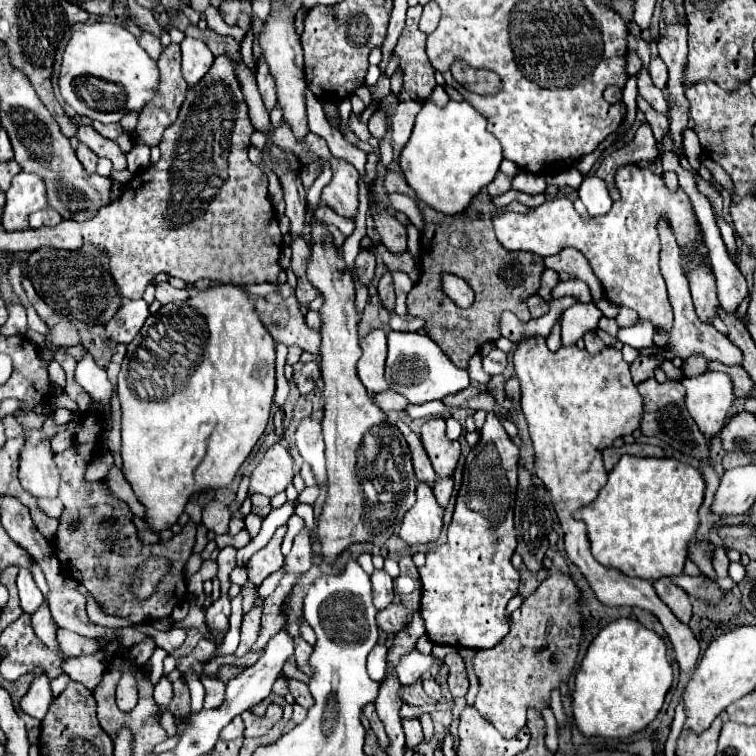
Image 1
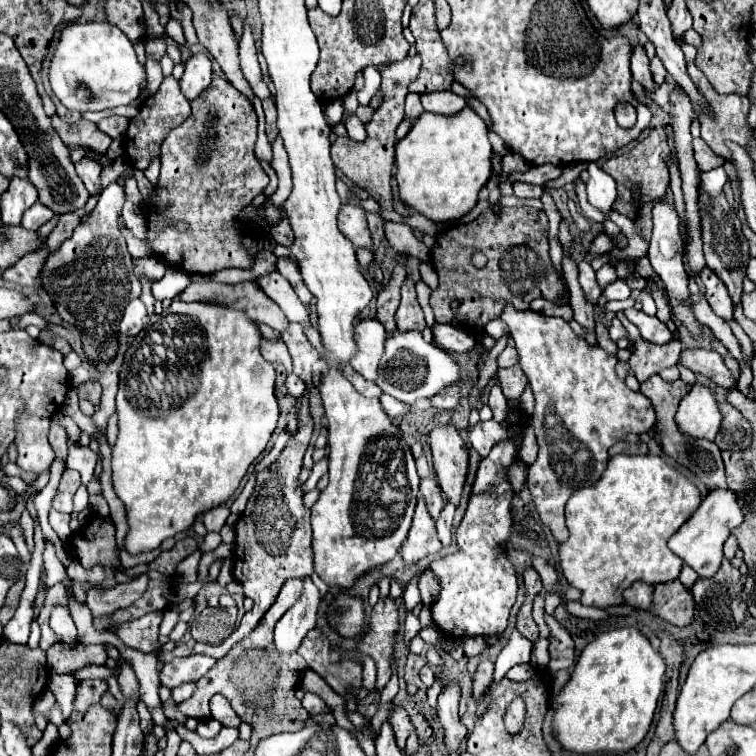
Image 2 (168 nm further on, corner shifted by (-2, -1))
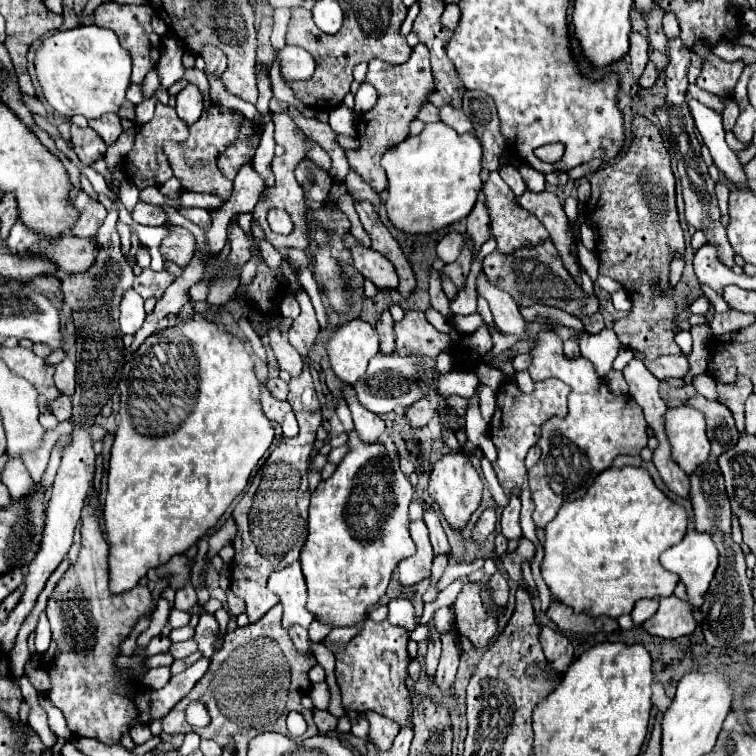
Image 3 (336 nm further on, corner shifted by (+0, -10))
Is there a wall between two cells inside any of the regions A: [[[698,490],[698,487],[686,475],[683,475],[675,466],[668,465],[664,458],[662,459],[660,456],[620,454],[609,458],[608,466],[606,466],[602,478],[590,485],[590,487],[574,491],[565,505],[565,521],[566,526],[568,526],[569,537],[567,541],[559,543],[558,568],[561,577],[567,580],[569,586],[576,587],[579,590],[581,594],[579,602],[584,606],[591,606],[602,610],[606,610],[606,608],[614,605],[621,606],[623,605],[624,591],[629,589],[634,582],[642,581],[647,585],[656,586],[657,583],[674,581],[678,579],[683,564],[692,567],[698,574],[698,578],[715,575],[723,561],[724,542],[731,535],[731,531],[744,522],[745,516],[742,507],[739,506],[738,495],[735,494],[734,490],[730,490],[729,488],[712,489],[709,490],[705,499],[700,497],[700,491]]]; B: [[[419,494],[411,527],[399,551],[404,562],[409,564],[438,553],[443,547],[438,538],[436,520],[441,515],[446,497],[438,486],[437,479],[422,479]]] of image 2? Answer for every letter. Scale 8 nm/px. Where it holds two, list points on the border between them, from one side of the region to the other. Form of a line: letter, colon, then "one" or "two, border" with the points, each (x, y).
A: two, border (703, 499), (681, 527), (667, 541), (667, 546), (683, 563)
B: two, border (420, 495), (426, 503), (426, 510), (435, 520)

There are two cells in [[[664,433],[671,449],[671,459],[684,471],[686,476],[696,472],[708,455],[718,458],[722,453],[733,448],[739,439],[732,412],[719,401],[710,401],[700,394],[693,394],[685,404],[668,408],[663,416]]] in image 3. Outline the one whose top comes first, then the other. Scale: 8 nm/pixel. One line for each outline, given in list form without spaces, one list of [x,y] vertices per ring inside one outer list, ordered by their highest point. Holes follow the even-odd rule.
[[[693,394],[685,405],[699,410],[707,421],[706,429],[711,445],[712,460],[733,448],[739,439],[732,412],[719,401],[710,401],[700,394]]]
[[[685,404],[668,408],[663,416],[664,433],[671,449],[671,459],[686,476],[707,462],[711,452],[705,418],[702,412]]]

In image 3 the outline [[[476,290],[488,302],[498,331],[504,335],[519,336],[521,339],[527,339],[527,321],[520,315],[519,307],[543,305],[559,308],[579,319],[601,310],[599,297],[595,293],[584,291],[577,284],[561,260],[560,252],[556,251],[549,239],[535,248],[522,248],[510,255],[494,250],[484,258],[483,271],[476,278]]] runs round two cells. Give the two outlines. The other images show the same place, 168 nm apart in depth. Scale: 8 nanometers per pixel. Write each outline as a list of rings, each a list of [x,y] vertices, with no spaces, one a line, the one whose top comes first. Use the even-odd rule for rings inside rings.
[[[546,239],[535,248],[522,248],[510,255],[494,250],[483,262],[483,272],[493,286],[497,286],[516,301],[518,307],[543,305],[559,308],[582,319],[599,312],[601,302],[595,293],[589,293],[578,285],[570,271],[566,269],[561,254],[551,240]]]
[[[483,271],[476,278],[476,290],[477,294],[488,302],[490,312],[494,316],[493,320],[500,333],[527,339],[525,336],[527,321],[520,315],[516,301],[509,296],[508,292],[493,286]]]

